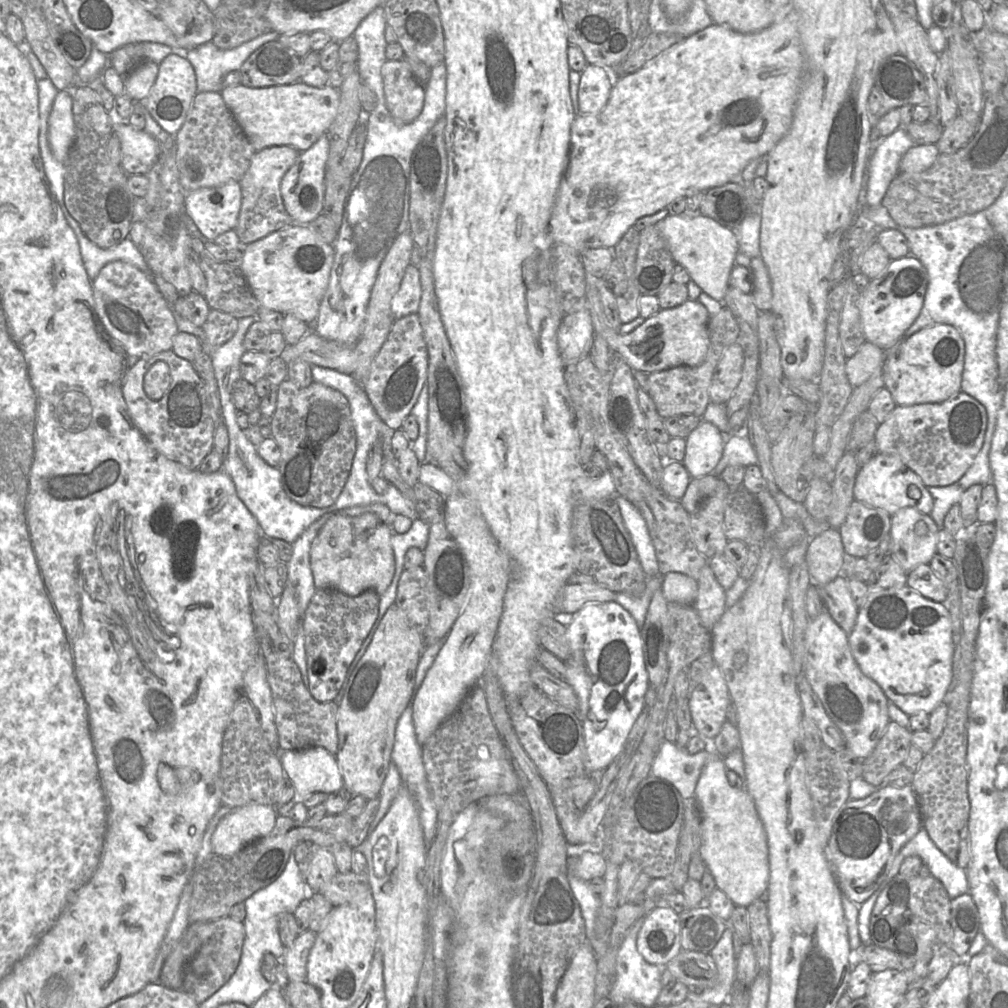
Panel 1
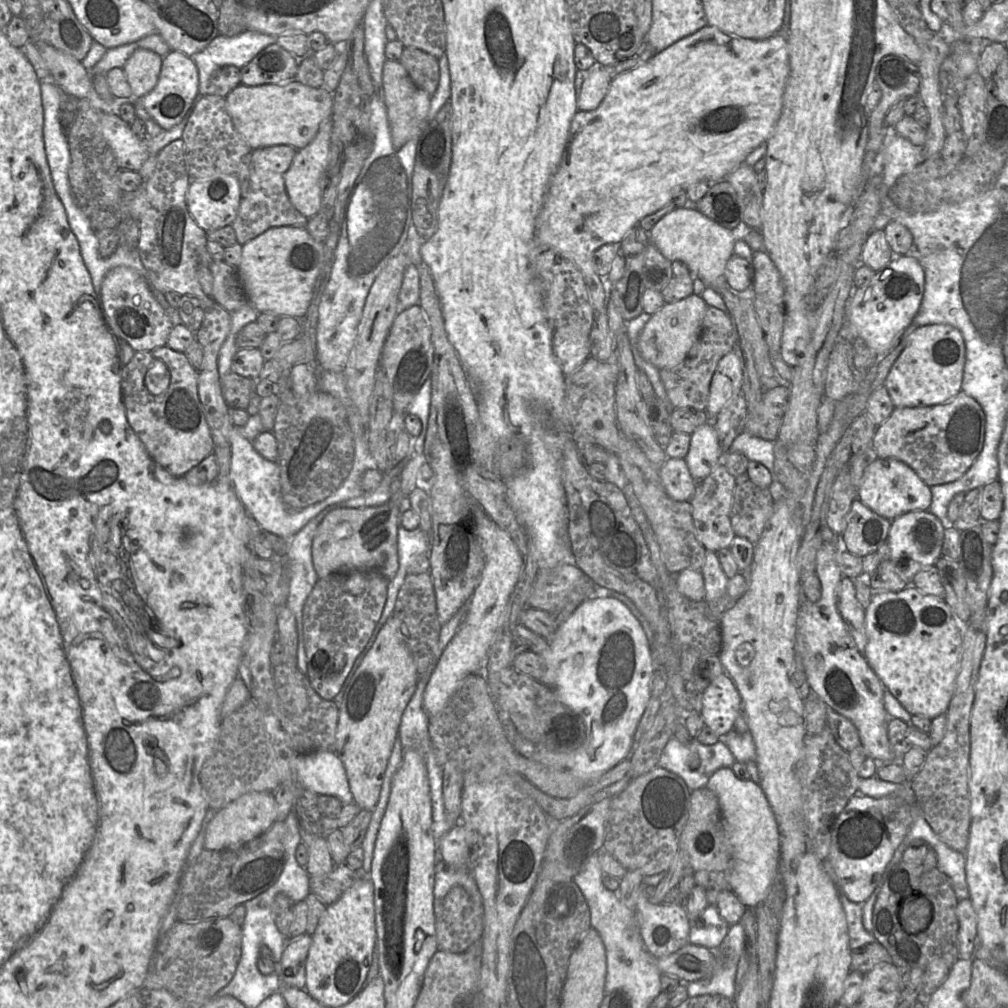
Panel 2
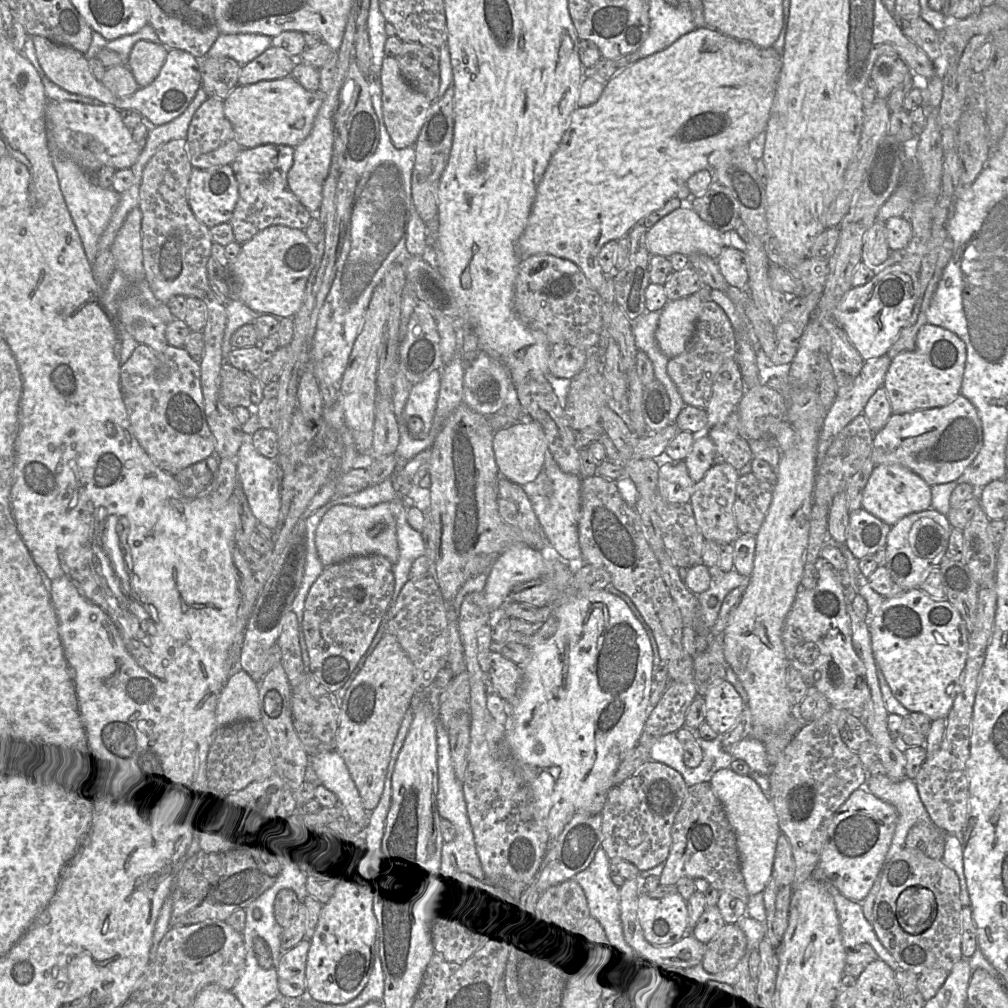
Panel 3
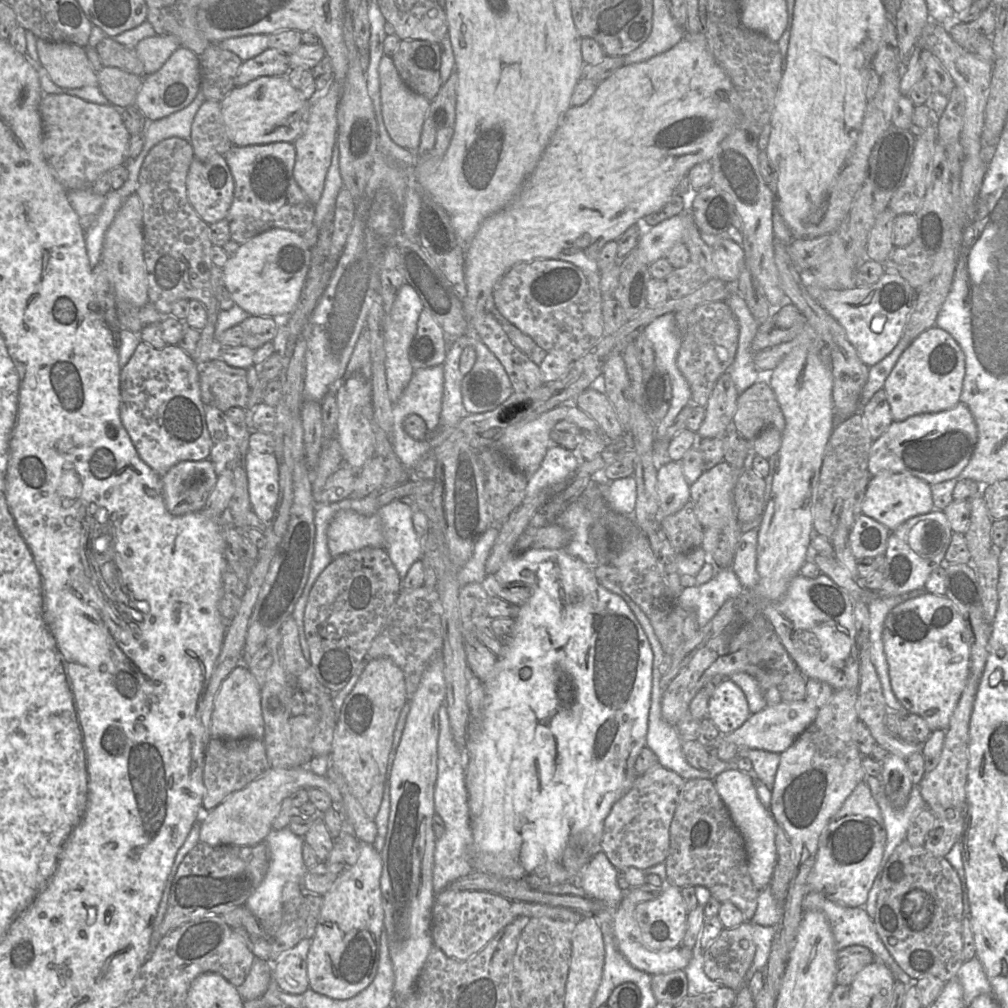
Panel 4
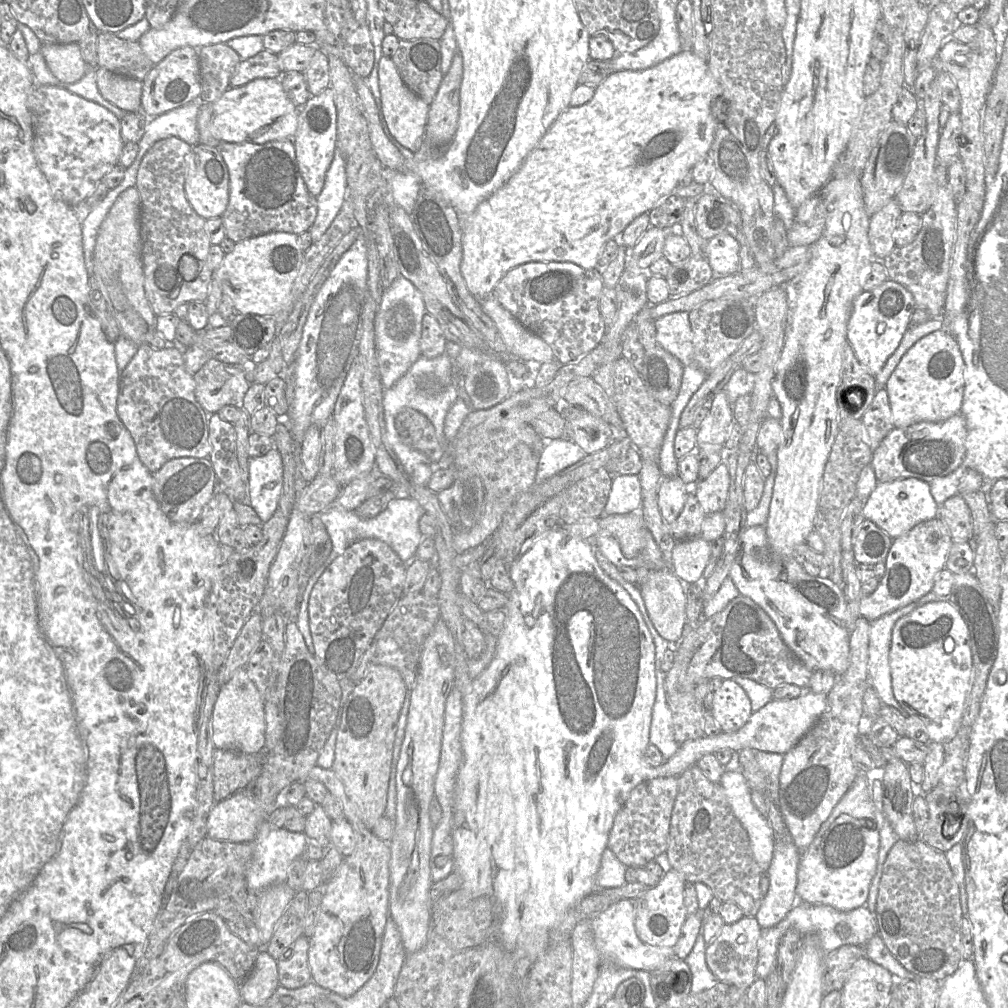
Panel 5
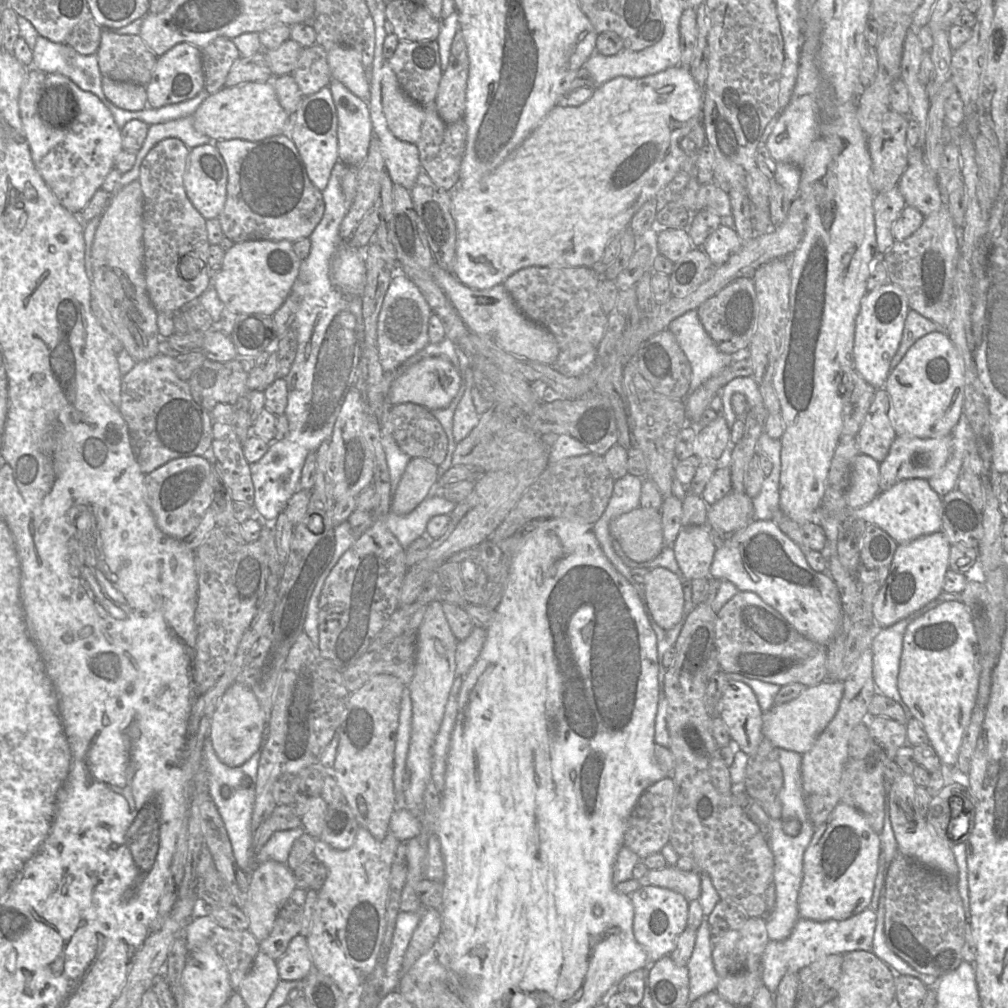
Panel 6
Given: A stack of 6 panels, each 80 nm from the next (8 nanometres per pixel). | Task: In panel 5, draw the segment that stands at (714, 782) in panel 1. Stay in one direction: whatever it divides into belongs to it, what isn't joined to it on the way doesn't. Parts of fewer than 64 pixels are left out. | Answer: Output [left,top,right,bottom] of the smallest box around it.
[719,771,775,874]

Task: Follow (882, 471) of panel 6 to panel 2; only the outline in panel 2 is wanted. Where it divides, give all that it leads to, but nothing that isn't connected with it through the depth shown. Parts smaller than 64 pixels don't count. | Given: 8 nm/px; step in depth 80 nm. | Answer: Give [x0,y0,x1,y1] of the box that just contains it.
[872,390,985,487]

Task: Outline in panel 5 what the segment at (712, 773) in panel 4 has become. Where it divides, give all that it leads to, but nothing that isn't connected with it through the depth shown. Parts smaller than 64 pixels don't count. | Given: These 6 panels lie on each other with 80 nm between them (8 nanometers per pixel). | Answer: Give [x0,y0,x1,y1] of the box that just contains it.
[650,669,680,761]

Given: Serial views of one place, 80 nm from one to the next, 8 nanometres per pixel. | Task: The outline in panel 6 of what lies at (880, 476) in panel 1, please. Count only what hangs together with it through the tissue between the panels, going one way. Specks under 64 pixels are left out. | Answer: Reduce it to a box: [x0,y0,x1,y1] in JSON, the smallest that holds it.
[838,479,942,545]

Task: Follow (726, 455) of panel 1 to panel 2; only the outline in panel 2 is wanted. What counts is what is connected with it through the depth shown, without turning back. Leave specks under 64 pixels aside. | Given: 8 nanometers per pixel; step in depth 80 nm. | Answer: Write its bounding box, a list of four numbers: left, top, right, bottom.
[727,431,774,472]

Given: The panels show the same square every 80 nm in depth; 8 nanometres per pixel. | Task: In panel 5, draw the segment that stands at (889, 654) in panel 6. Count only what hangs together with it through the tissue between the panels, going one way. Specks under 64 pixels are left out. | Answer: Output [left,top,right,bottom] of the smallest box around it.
[869,601,919,718]

